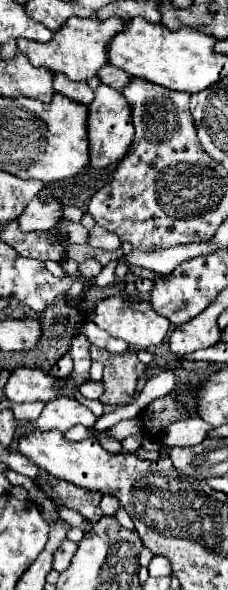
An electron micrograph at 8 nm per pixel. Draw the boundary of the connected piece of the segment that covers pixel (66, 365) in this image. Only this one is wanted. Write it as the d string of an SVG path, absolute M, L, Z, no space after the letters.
M66 353L54 367L52 367L52 375L54 377L68 377L72 373L72 357Z

